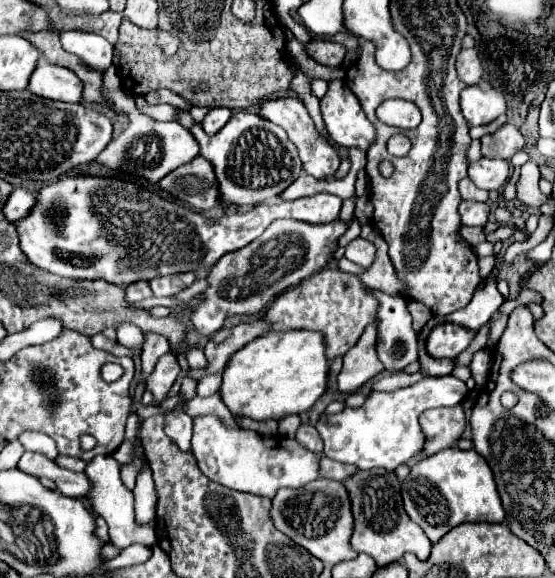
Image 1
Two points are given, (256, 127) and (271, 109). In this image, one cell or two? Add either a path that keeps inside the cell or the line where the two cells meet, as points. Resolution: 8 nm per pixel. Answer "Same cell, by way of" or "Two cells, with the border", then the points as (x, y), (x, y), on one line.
Two cells, with the border (259, 114), (262, 118), (278, 124), (278, 126), (281, 126), (286, 131), (288, 138), (296, 145), (297, 151), (299, 151), (304, 174)

